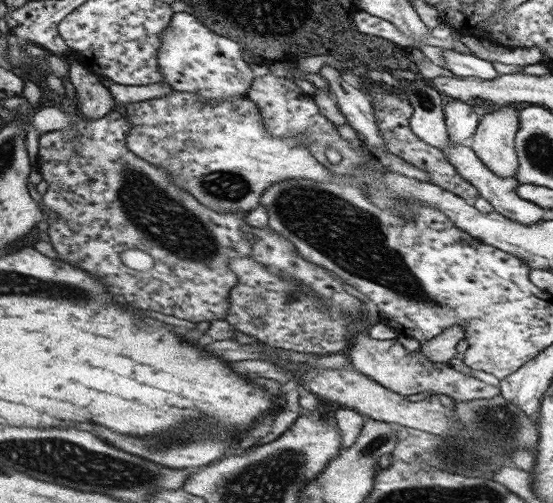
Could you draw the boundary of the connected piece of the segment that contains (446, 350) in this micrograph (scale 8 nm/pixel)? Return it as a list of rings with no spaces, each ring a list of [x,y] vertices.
[[[447,327],[441,333],[420,342],[419,352],[431,363],[447,363],[456,354],[457,342],[464,337],[463,327]]]

